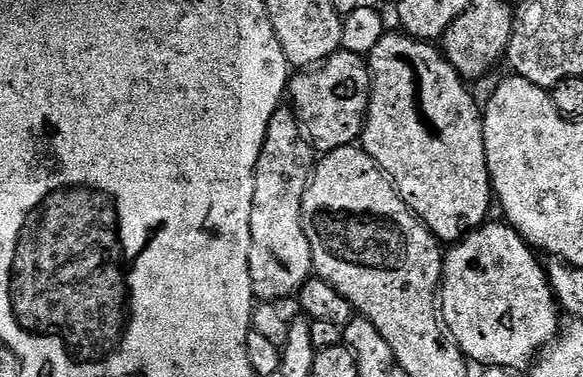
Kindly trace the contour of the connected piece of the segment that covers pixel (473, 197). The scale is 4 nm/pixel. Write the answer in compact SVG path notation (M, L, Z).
M387 31L380 42L369 54L369 68L371 75L371 102L367 108L367 121L363 124L363 135L361 147L367 152L380 169L386 173L399 198L410 207L411 212L435 234L436 238L443 243L454 243L464 236L465 231L478 229L480 225L488 220L487 212L493 209L493 190L491 187L491 176L487 166L487 152L485 151L485 135L483 134L483 109L475 102L475 97L470 93L468 82L459 76L457 70L449 64L447 58L434 44L426 41L417 41L414 37L408 37L402 31Z

